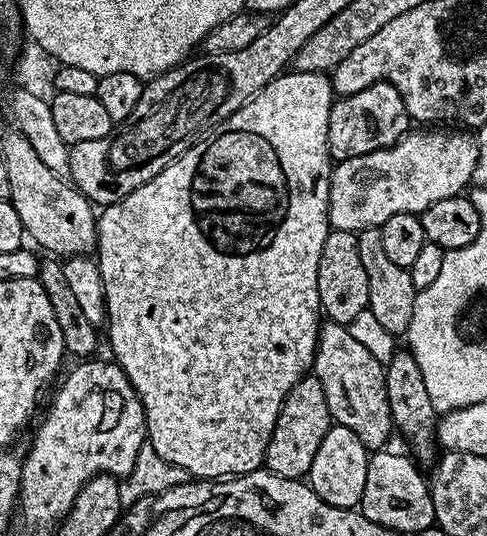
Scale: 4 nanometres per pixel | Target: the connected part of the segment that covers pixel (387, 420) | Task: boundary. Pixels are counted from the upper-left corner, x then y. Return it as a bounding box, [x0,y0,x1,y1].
[314,320,394,452]

